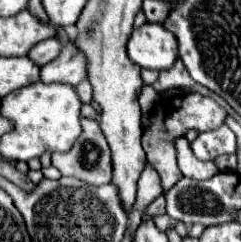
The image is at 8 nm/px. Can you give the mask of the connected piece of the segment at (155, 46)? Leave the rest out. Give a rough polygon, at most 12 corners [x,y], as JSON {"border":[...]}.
{"border":[[158,23],[130,35],[128,57],[146,69],[170,69],[176,37]]}

